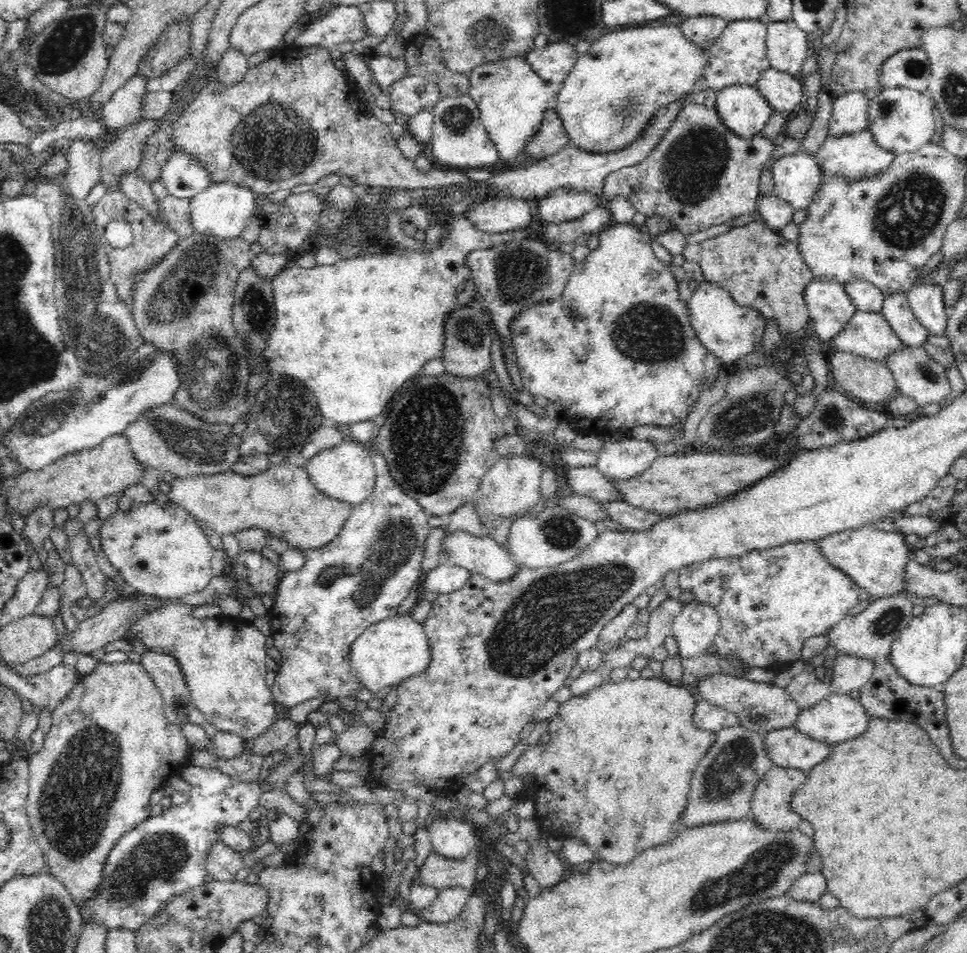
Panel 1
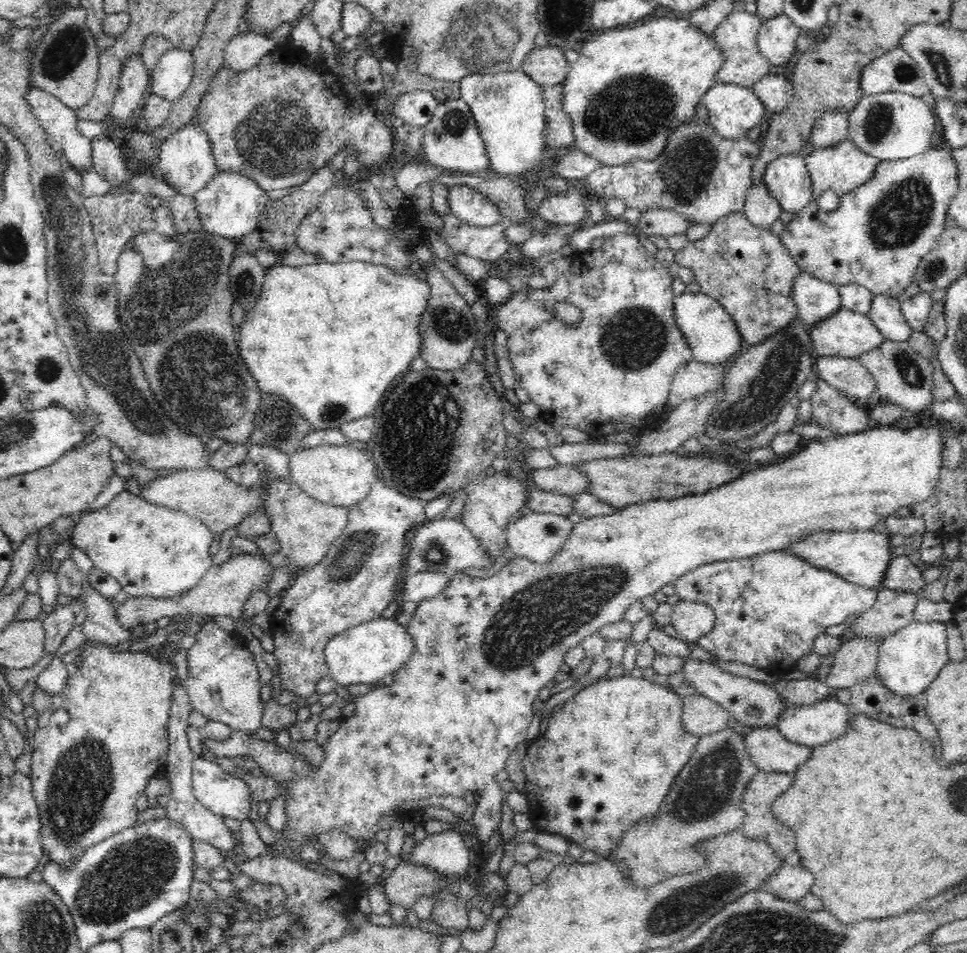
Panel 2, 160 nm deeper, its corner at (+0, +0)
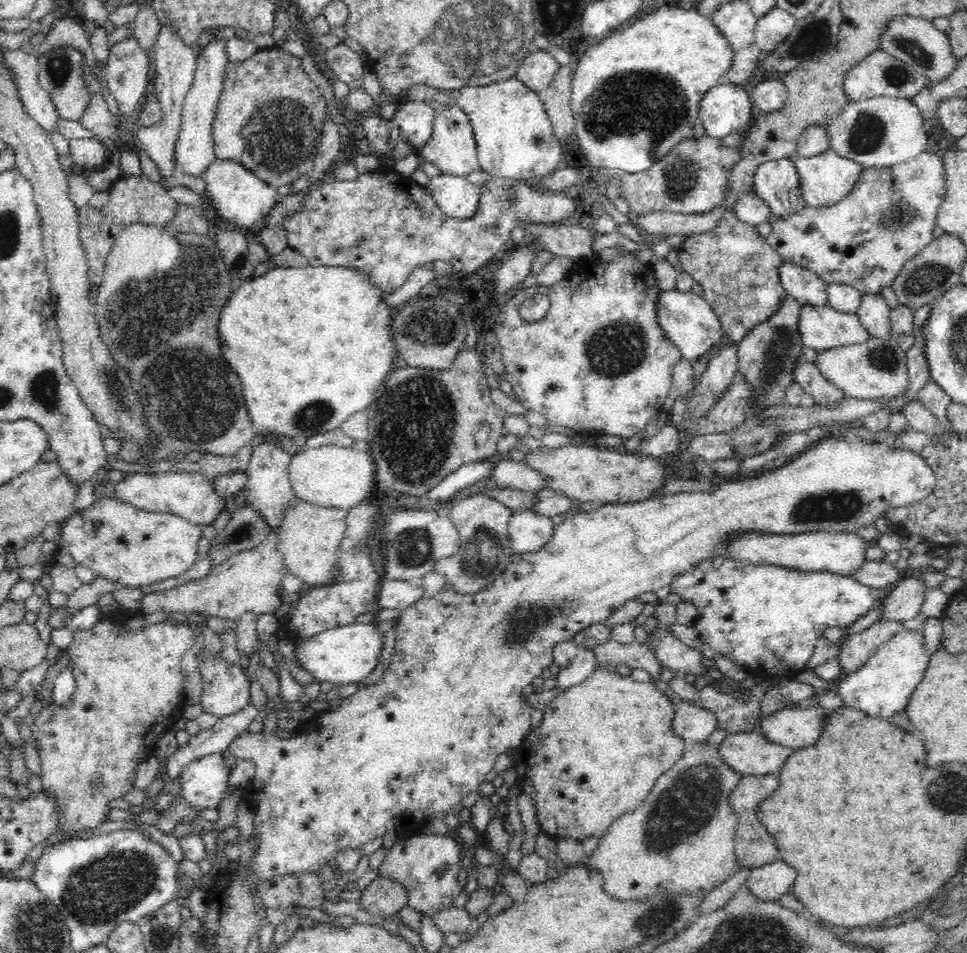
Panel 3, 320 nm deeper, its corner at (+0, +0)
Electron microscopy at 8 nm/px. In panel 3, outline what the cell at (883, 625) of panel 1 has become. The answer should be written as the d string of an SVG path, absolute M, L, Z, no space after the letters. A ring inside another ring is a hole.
M909 573L898 580L894 590L881 602L882 619L901 623L914 620L920 614L926 588L918 574Z

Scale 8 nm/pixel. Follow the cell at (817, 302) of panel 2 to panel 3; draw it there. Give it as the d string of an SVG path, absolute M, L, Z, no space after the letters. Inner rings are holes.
M782 261L779 275L784 291L803 307L822 307L828 304L827 283L814 271Z

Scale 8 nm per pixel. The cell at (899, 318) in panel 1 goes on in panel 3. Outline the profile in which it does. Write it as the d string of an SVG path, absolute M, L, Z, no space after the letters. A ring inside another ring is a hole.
M880 293L863 295L856 314L871 337L894 337L890 329L892 309Z

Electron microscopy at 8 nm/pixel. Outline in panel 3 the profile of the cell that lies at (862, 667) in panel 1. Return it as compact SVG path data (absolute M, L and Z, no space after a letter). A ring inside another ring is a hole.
M878 619L870 627L864 629L860 634L852 635L841 647L837 656L841 674L850 674L866 664L885 642L894 638L903 630L901 622Z

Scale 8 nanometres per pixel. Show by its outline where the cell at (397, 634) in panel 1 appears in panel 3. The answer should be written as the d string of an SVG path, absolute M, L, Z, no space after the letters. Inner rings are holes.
M352 623L320 631L310 638L300 639L295 646L295 658L301 668L310 672L319 682L330 682L334 686L361 681L378 664L384 637L378 632L378 624Z

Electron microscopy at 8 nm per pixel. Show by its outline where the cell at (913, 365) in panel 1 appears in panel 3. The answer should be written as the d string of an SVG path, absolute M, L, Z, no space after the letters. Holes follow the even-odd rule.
M868 337L866 342L857 345L820 350L815 366L828 382L842 390L845 396L852 398L890 400L904 392L910 382L906 352L900 348L894 337Z

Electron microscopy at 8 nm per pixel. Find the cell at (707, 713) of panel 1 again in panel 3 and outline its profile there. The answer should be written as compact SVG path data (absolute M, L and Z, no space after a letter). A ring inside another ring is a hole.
M682 701L680 706L676 708L671 727L676 735L684 739L685 751L702 743L718 729L717 718L712 711L704 710L686 701Z

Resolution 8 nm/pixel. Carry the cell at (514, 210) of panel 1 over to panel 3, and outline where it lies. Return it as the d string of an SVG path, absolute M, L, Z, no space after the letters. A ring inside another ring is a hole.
M442 173L429 177L425 189L433 196L438 208L452 218L470 218L478 210L481 189L466 177Z

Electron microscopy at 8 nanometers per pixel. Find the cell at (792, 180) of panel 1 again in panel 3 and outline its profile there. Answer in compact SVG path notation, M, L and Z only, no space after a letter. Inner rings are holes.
M788 158L766 161L754 174L753 190L776 216L796 214L806 208L795 162Z

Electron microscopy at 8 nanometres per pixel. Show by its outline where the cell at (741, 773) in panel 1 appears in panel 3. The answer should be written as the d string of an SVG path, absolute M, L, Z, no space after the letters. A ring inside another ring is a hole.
M703 741L686 751L656 782L648 798L633 812L622 814L599 839L598 848L581 863L603 876L603 892L622 901L644 901L654 894L707 892L736 872L735 834L738 815L730 807L730 796L744 778L732 771L719 755L719 745Z

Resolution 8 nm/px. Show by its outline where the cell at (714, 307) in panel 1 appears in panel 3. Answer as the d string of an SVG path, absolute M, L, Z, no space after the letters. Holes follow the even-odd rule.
M660 291L656 310L658 310L658 323L666 337L670 339L688 361L695 361L706 354L713 347L720 346L725 338L720 325L720 319L712 307L703 297L694 292Z

